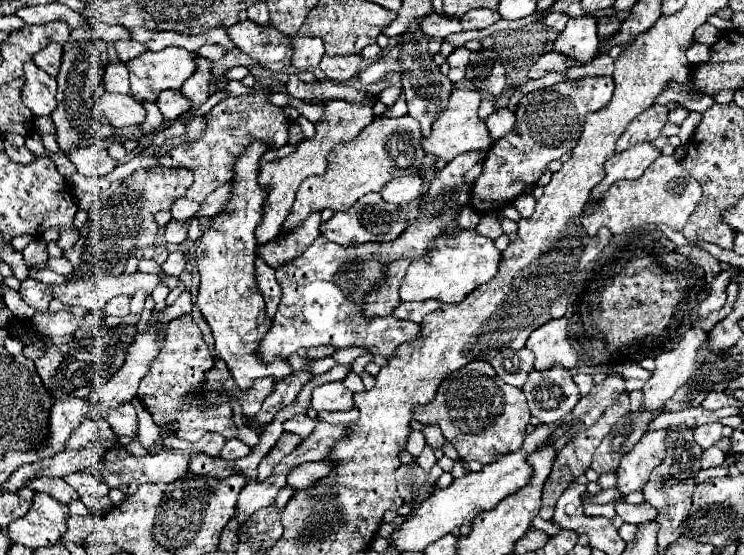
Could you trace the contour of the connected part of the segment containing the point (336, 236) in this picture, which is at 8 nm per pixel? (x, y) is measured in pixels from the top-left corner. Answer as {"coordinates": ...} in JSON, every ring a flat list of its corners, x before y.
{"coordinates":[[368,193,344,213,334,213,334,217,320,225,320,233,338,245,350,243,368,243,368,241,392,241,406,231,406,221,402,219,400,207,386,203,378,193]]}

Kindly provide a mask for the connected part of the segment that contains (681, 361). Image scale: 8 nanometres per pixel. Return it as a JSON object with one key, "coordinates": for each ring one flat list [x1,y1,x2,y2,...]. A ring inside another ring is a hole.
{"coordinates":[[688,329,676,349,662,351,656,357,656,369,644,383,644,407,658,411,678,387,682,387,696,371,696,351,706,341,708,333,702,329]]}

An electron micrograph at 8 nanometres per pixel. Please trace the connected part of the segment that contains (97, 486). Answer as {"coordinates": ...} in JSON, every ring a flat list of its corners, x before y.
{"coordinates":[[72,473,68,477,64,477,66,483,70,483,70,487,74,487,78,491,78,495,92,495,92,497,104,497,108,495,108,485,94,477,94,475,88,475,88,473]]}

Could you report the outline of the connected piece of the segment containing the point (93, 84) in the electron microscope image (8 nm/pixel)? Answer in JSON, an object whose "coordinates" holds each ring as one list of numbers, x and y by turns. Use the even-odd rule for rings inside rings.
{"coordinates":[[82,41,64,45,60,75,56,77,58,107,52,113,52,121,56,127,56,141,66,155,68,151,72,151,72,147,90,147,114,135,114,127,108,123,108,119,104,119,104,115,100,115,100,109,96,107,96,99,104,91,102,73,106,63,108,55,104,41]]}

